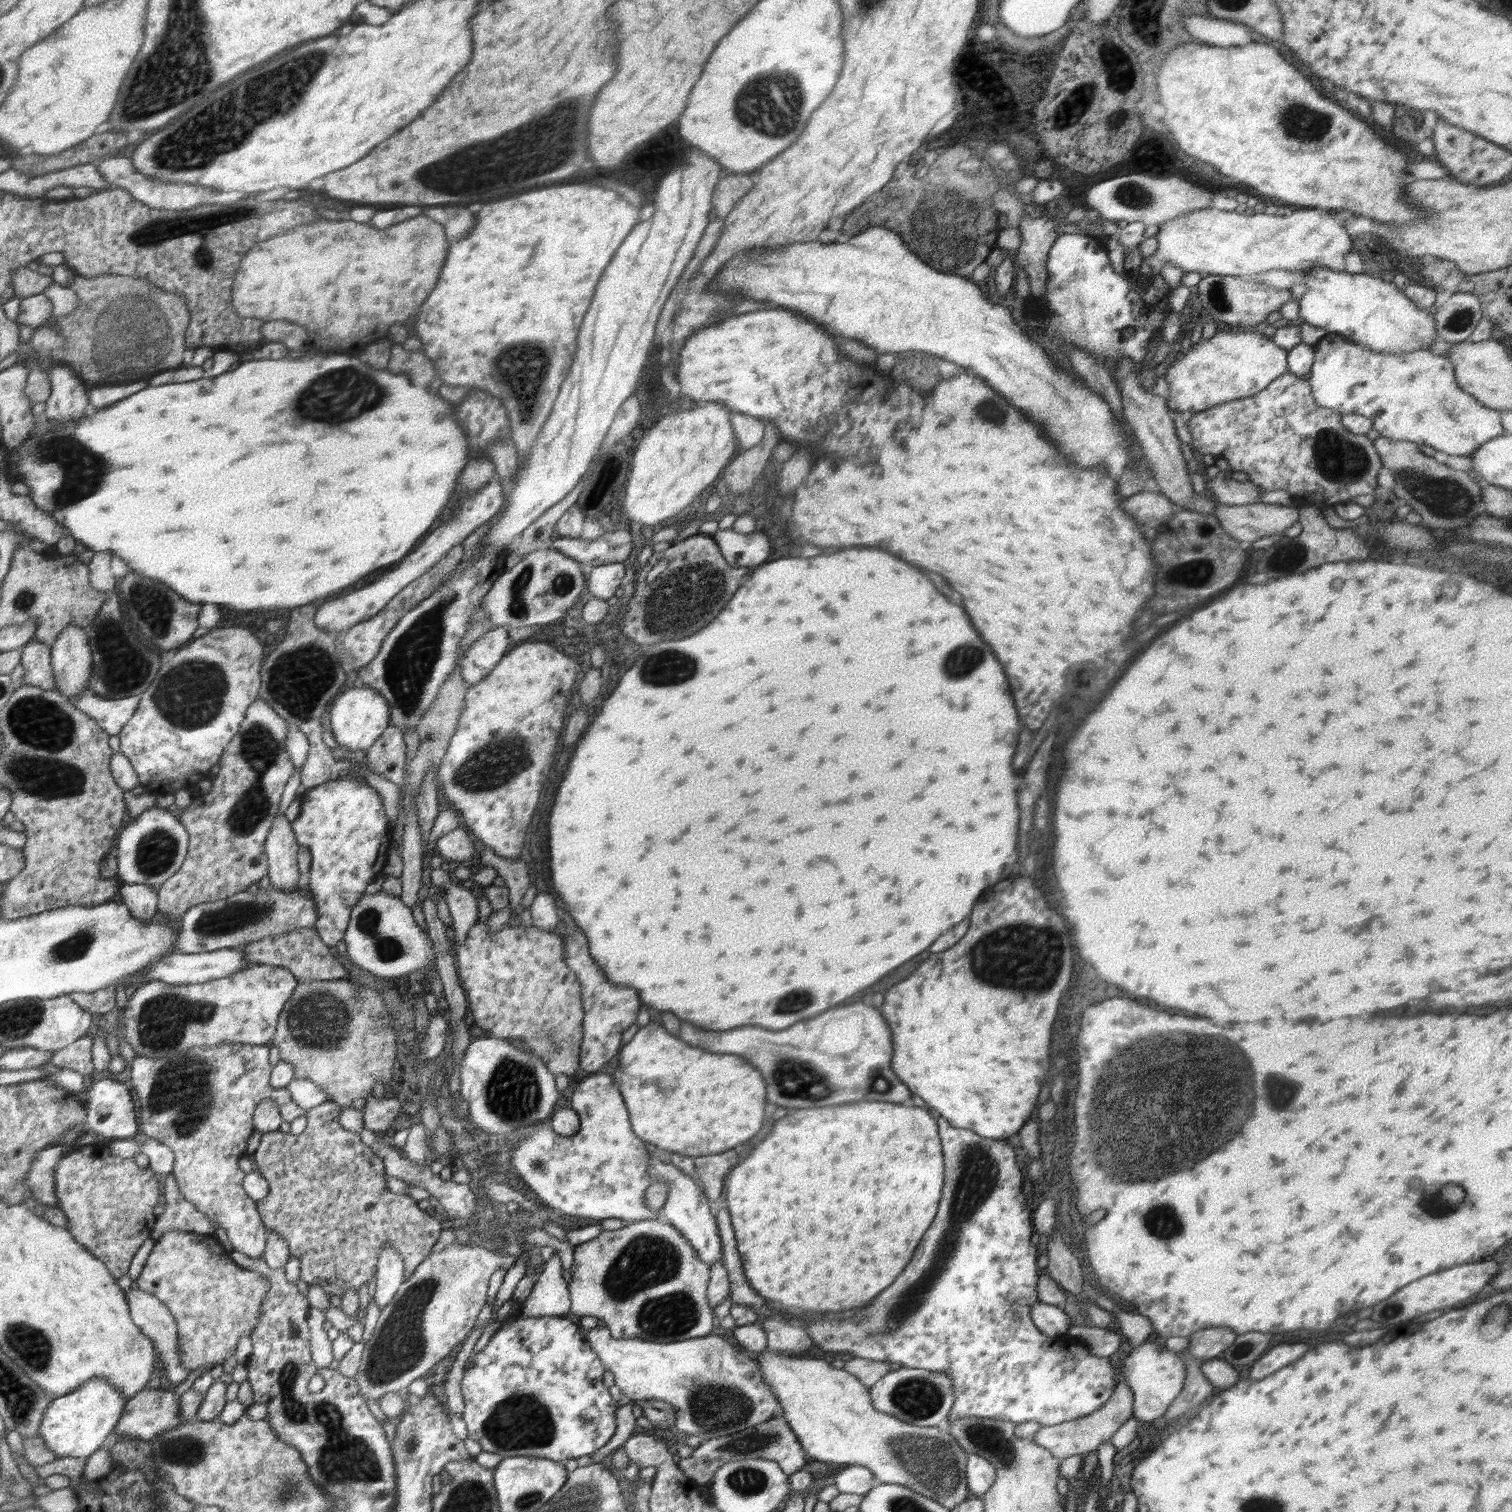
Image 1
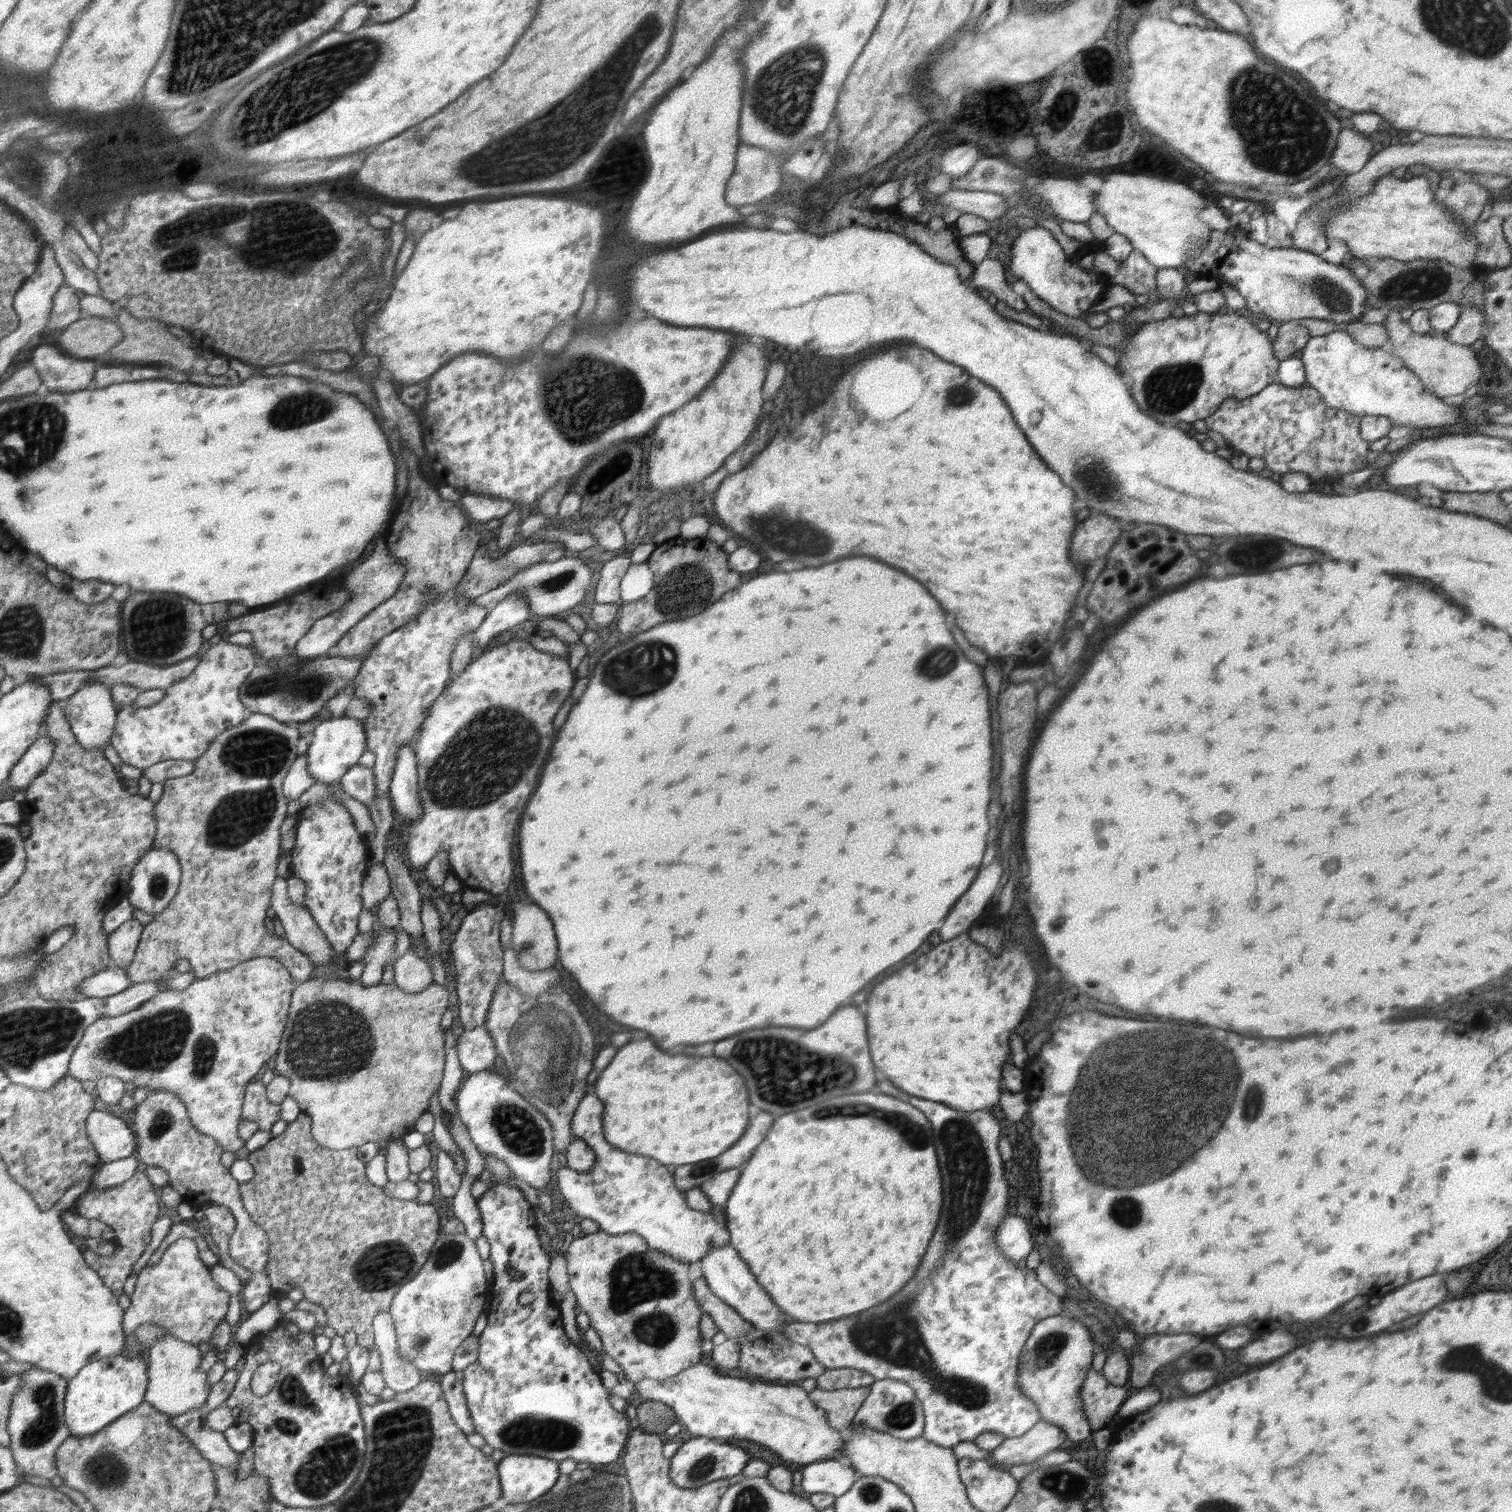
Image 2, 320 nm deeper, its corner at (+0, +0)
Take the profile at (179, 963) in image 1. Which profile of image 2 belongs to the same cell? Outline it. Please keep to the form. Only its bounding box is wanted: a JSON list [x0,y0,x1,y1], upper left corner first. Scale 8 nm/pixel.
[78,965,132,998]

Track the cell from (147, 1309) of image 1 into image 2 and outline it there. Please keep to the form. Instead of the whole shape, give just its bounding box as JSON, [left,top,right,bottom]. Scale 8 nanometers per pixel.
[144,1334,212,1416]

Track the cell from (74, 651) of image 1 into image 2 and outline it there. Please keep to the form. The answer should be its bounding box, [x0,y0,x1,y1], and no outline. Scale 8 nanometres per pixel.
[67,680,118,750]

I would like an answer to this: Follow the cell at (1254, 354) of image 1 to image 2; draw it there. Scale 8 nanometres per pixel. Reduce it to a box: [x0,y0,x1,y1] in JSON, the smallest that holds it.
[1117,311,1280,426]

